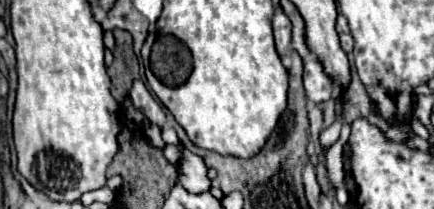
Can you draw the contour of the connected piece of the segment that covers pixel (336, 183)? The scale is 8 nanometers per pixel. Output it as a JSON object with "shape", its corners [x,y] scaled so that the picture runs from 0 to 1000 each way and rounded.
{"shape":[[[793,598],[781,665],[770,684],[747,746],[747,785],[758,833],[763,904],[779,904],[793,885],[790,732],[806,651],[806,608]]]}

